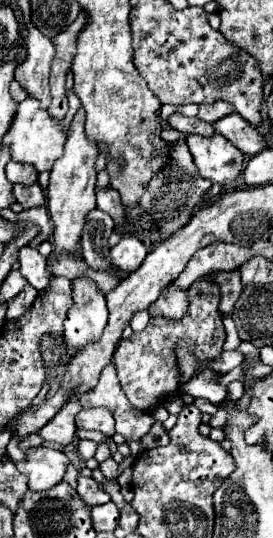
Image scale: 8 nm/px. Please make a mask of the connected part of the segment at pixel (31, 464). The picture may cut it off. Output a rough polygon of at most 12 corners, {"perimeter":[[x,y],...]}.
{"perimeter":[[33,448],[17,468],[29,490],[57,486],[69,466],[53,448]]}

